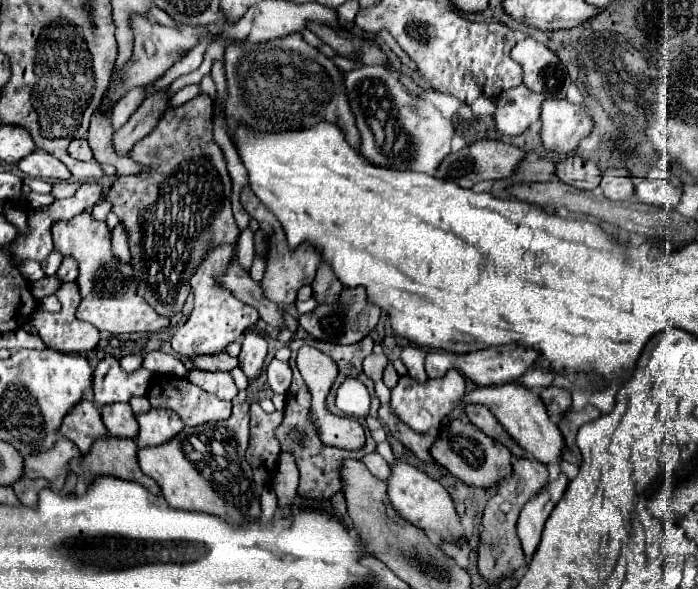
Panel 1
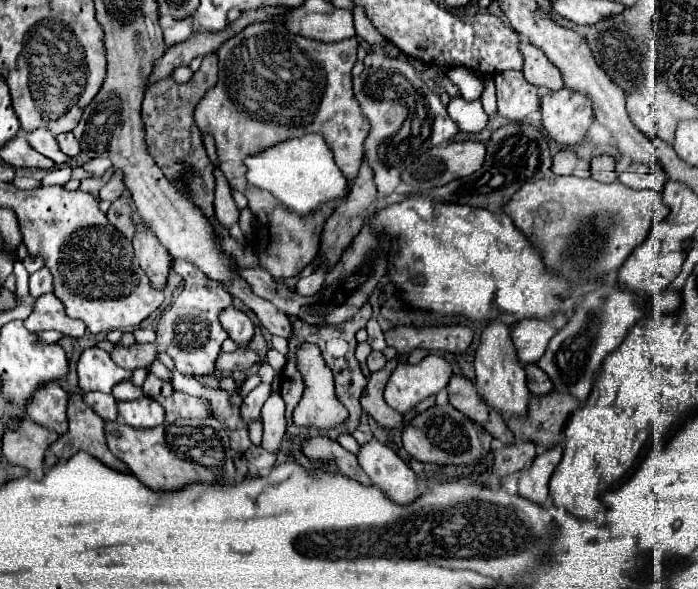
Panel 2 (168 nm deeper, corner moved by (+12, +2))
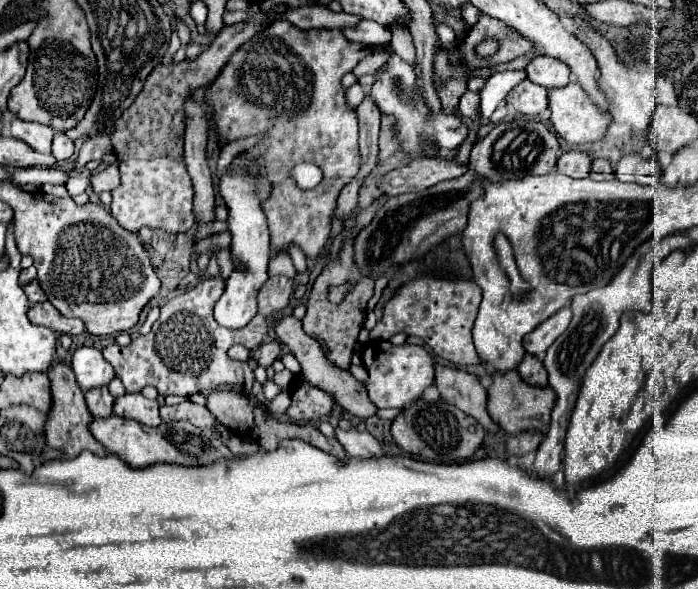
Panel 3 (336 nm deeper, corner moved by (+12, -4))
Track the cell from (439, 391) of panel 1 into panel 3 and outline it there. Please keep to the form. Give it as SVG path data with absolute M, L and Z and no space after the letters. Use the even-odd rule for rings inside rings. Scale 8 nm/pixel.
M370 340L364 344L362 364L368 372L366 390L376 408L404 408L434 382L434 358L416 344L404 342L402 346L394 346L388 340Z

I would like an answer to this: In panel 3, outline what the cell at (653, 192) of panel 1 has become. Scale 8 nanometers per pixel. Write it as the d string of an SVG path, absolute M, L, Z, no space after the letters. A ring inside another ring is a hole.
M624 154L616 166L616 176L618 180L622 182L636 182L636 184L644 184L644 186L650 186L650 184L656 184L660 182L660 176L634 176L634 174L654 174L656 172L656 164L652 160L646 160L642 158L640 154Z

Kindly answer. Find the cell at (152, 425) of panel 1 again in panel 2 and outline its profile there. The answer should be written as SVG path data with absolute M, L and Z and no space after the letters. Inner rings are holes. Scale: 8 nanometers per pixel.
M140 396L132 402L118 402L120 420L132 428L154 428L164 424L166 412L150 396Z

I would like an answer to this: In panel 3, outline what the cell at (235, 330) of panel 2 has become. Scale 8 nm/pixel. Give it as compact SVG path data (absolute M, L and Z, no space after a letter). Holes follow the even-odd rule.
M232 162L226 174L220 178L218 188L228 208L228 230L232 234L230 256L232 260L236 260L238 268L226 280L226 290L216 302L214 318L220 326L242 328L254 318L258 306L256 296L264 286L264 282L268 280L268 260L272 254L270 254L270 238L266 228L266 216L262 212L262 202L272 192L272 182L264 178L258 170L250 170Z

